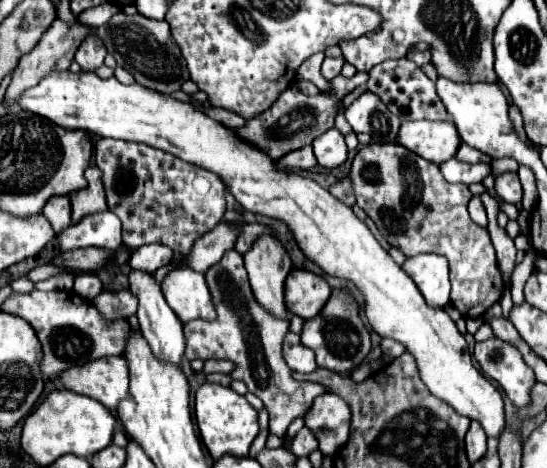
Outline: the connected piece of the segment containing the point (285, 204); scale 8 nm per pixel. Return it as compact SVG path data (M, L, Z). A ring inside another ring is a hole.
M85 36L85 40L81 42L81 48L77 48L75 62L87 72L79 72L79 74L73 74L67 70L65 72L51 72L37 86L23 92L17 104L23 110L35 112L35 114L39 114L39 116L63 126L63 128L87 130L87 132L93 132L93 134L103 136L103 138L143 142L147 146L153 146L153 148L159 148L159 150L169 152L173 156L179 156L183 162L195 164L203 170L217 174L225 182L225 186L227 186L225 190L231 192L235 196L235 200L245 210L285 222L287 228L291 230L297 246L301 248L301 252L311 262L315 262L327 276L343 278L343 280L349 280L355 284L355 288L363 294L363 310L365 310L365 316L367 316L371 328L381 338L393 338L393 340L401 342L415 356L419 376L431 394L435 394L437 398L447 402L457 414L467 416L469 420L477 420L489 438L501 436L501 432L505 430L505 410L503 410L503 396L501 396L499 388L495 388L473 366L467 342L465 342L463 334L457 330L455 322L449 318L449 314L443 308L429 308L427 306L427 302L421 296L421 292L417 290L415 282L401 270L401 266L397 266L393 262L393 258L381 248L381 244L375 240L371 230L353 214L353 210L349 206L341 204L341 200L331 196L329 190L321 188L315 180L299 176L299 174L285 170L285 168L277 168L275 160L269 160L269 156L265 156L263 152L257 152L257 148L253 148L253 144L245 144L245 140L237 140L237 136L233 136L233 128L227 128L221 122L209 118L205 112L195 108L191 102L175 100L167 94L161 94L157 90L151 90L151 88L145 88L139 84L125 86L117 78L103 80L103 78L95 76L91 70L99 68L103 64L105 56L107 56L107 48L105 48L103 40L99 36Z

